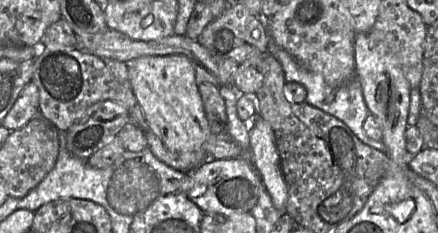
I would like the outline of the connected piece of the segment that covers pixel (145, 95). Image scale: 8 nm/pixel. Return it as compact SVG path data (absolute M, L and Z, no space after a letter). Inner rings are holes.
M183 54L145 56L126 64L129 84L148 126L165 147L173 153L203 150L211 130L190 59Z

